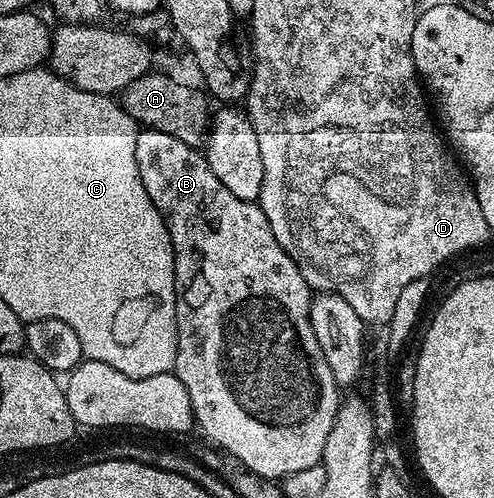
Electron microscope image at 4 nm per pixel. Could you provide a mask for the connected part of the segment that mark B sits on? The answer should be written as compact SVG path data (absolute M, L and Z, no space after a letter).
M141 129L135 141L135 165L139 165L139 177L143 181L143 189L151 197L155 209L165 218L167 229L171 233L173 260L175 261L175 321L177 322L177 352L173 362L173 371L183 381L187 393L191 397L193 417L196 426L206 435L210 444L216 445L221 451L237 458L248 471L263 480L280 481L285 476L295 473L298 469L307 469L321 462L323 445L327 445L327 433L331 433L331 425L335 425L335 413L339 406L339 388L335 377L331 377L331 365L323 358L323 349L319 349L319 341L315 341L315 329L311 329L309 316L309 300L311 288L299 273L295 261L275 241L275 233L271 233L271 225L256 203L243 201L235 197L224 187L223 181L211 173L209 162L198 148L183 145L175 137L167 133Z

